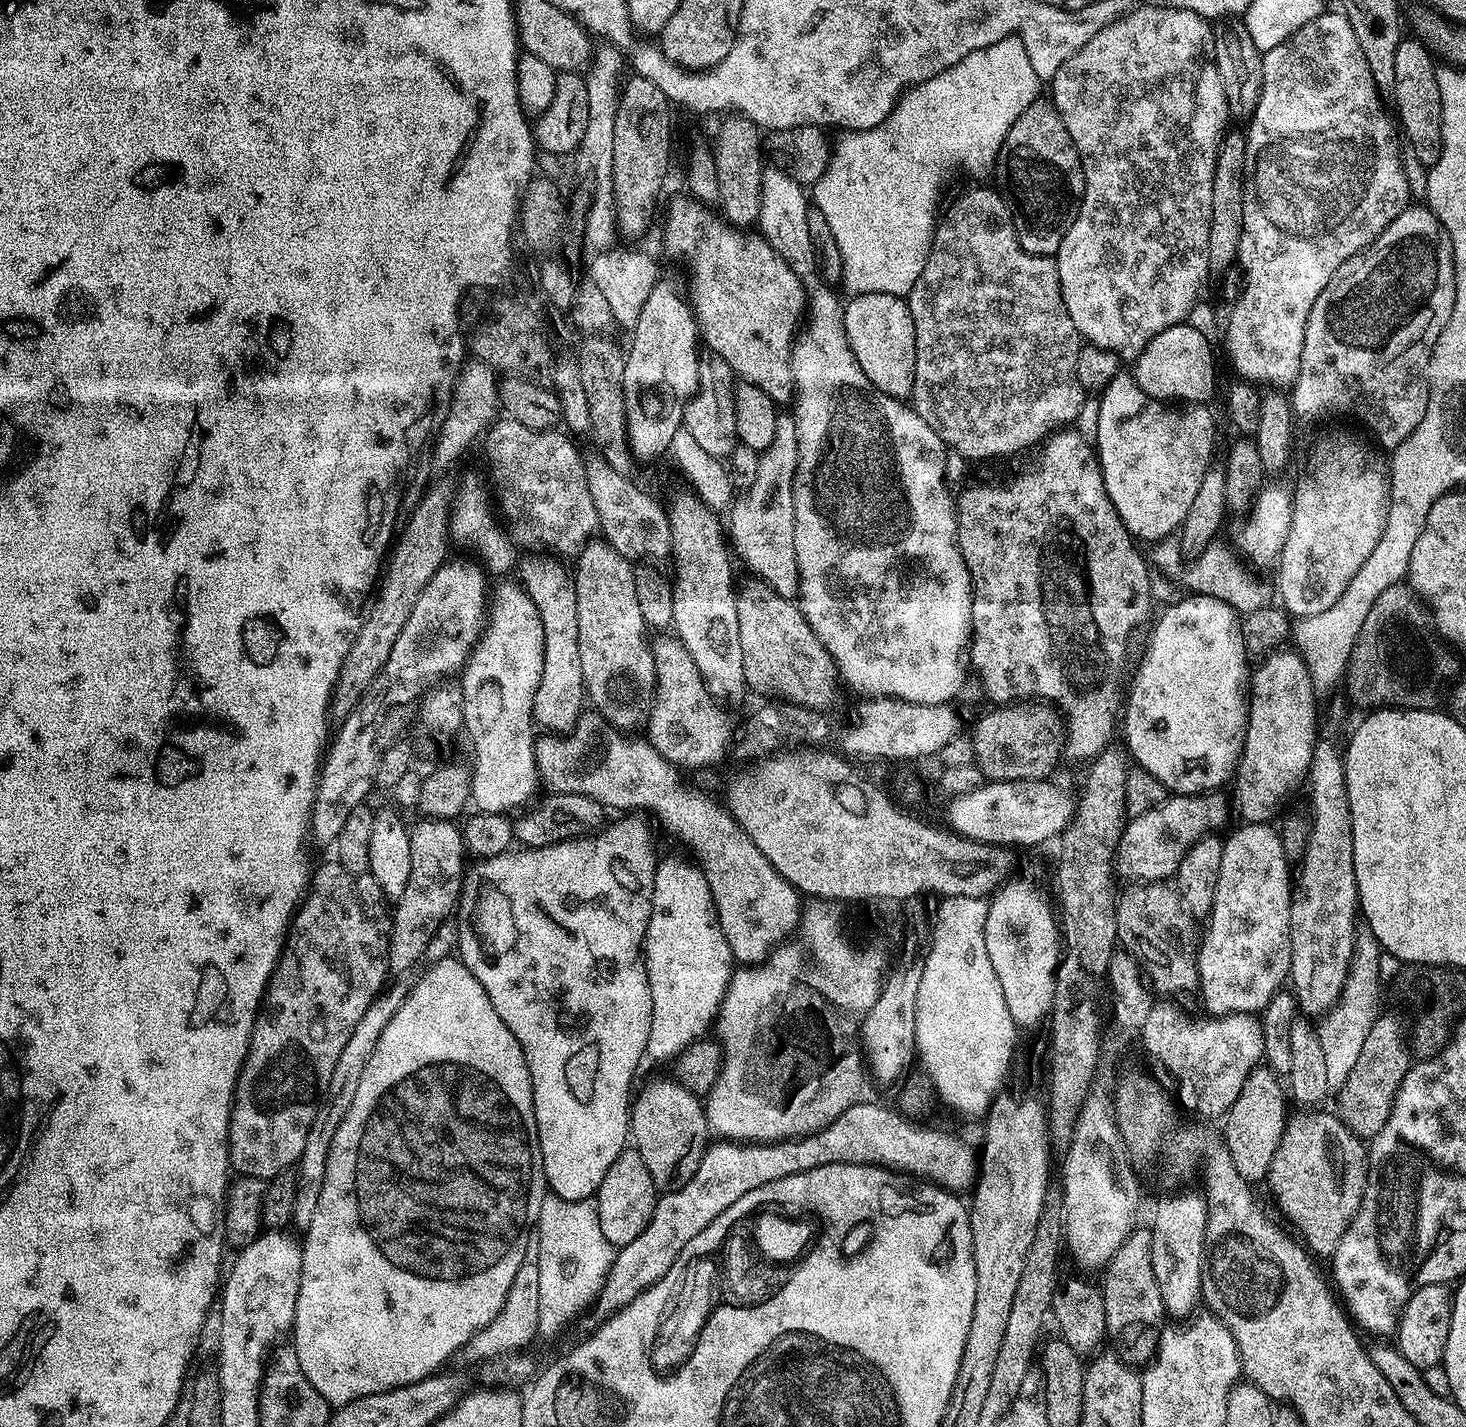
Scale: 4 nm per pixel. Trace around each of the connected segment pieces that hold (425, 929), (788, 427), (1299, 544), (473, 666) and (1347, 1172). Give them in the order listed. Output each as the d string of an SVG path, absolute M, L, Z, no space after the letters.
M420 818L410 831L410 879L406 890L395 901L392 919L392 938L388 951L388 966L393 973L408 972L425 959L430 938L457 911L464 890L466 847L459 823L450 820Z
M778 415L774 442L765 452L759 453L755 461L758 475L754 478L754 486L733 503L729 520L726 520L730 548L738 560L740 555L741 562L753 572L751 575L755 579L789 598L795 597L800 590L798 558L794 554L794 478L799 449L795 415Z
M1320 440L1308 456L1308 473L1292 492L1290 534L1286 534L1286 546L1282 546L1275 569L1279 603L1289 617L1303 618L1330 610L1382 538L1390 494L1389 469L1385 457L1383 460L1369 444Z
M519 583L504 584L500 590L495 591L494 599L490 604L490 617L487 628L479 643L472 650L468 662L462 673L462 691L464 694L464 728L466 736L472 739L472 748L476 751L476 761L471 761L472 770L472 798L471 803L475 805L481 812L502 812L512 814L515 808L523 809L528 799L536 792L536 783L541 783L542 777L539 768L536 767L536 742L537 733L532 733L534 729L534 721L532 719L532 711L534 710L534 694L538 690L538 682L542 682L542 658L544 657L544 643L542 642L542 618L538 618L538 606L534 606L534 602L528 597L528 593L524 591Z
M1334 1112L1325 1117L1293 1115L1285 1124L1284 1137L1274 1154L1274 1162L1270 1162L1266 1184L1272 1187L1281 1210L1294 1225L1302 1229L1307 1242L1305 1245L1313 1255L1330 1258L1349 1229L1350 1222L1357 1216L1368 1185L1368 1151L1367 1143L1350 1131Z

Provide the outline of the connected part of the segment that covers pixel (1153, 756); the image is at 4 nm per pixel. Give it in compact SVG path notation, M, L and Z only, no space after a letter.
M1193 594L1185 597L1185 600L1170 605L1152 628L1148 649L1126 692L1122 732L1124 728L1123 743L1129 757L1153 775L1169 793L1199 796L1215 793L1224 783L1227 785L1239 766L1248 720L1249 649L1244 642L1241 617L1235 609L1214 597Z

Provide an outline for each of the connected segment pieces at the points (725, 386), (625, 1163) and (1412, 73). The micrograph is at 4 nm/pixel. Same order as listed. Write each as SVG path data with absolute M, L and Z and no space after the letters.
M707 350L701 351L698 362L698 390L692 401L684 408L683 428L690 430L690 435L703 449L721 458L728 458L738 448L738 414L736 413L736 386L738 377L726 358Z
M625 1147L624 1152L618 1154L618 1158L614 1158L614 1166L610 1166L610 1170L606 1170L606 1178L602 1178L602 1186L594 1197L598 1222L602 1226L602 1234L606 1238L606 1242L610 1242L613 1249L616 1250L625 1248L630 1242L634 1242L634 1238L638 1238L638 1234L642 1234L642 1230L646 1230L646 1226L654 1214L657 1199L658 1189L654 1186L654 1178L650 1178L650 1170L646 1170L646 1162L642 1162L642 1154L638 1154L635 1147Z
M1404 38L1401 41L1400 45L1395 51L1395 87L1392 100L1394 101L1394 105L1396 104L1397 114L1400 115L1400 122L1398 118L1398 124L1402 129L1403 139L1407 141L1407 143L1414 146L1414 151L1417 154L1418 158L1421 159L1422 163L1426 164L1427 166L1431 166L1433 162L1435 162L1440 156L1440 143L1442 142L1442 94L1438 90L1438 78L1436 77L1437 61L1435 59L1432 60L1432 56L1430 53L1428 53L1428 49L1430 49L1429 45L1425 43L1425 41L1417 38Z

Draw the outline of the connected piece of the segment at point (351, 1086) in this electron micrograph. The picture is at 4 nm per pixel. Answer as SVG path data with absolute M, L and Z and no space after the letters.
M385 987L379 996L375 996L366 1006L366 1014L362 1014L358 1026L354 1026L354 1034L342 1046L342 1055L334 1065L334 1074L330 1074L330 1086L326 1099L321 1103L318 1114L314 1114L314 1122L310 1122L310 1134L306 1134L306 1147L302 1149L298 1165L298 1198L296 1199L295 1224L307 1230L310 1218L314 1218L314 1206L318 1206L318 1194L322 1194L322 1182L326 1182L326 1162L330 1154L330 1146L334 1146L334 1134L338 1134L338 1126L342 1126L342 1118L346 1118L346 1110L350 1110L350 1102L354 1102L354 1094L358 1090L358 1081L362 1078L362 1070L366 1070L366 1062L370 1062L370 1054L374 1054L374 1046L378 1046L378 1038L382 1038L382 1030L386 1030L386 1022L394 1018L398 1006L402 1006L405 989Z

